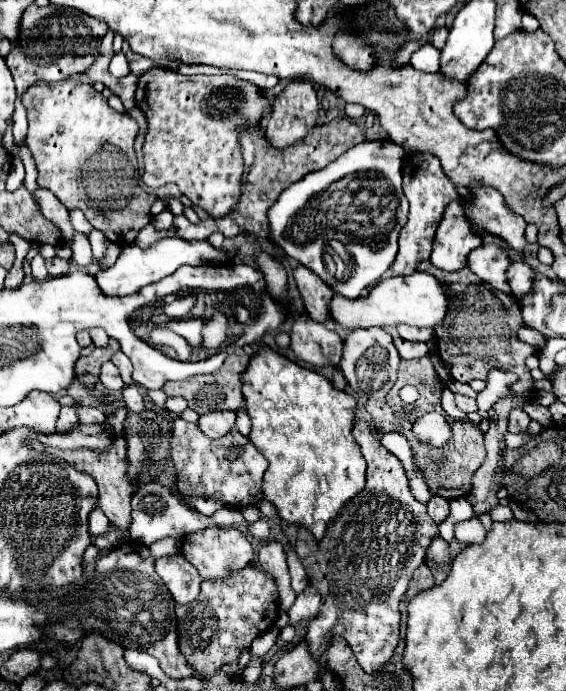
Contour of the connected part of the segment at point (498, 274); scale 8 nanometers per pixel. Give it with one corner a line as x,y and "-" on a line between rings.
484,244
480,248
474,248
468,254
468,268
490,288
502,290
502,292
512,292
506,280
506,268
510,266
508,254
504,248
496,244

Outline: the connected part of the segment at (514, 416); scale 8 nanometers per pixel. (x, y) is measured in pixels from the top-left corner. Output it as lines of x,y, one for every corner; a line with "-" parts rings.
516,408
516,410
512,410
512,412
510,412
508,432
512,432
512,434
520,434
520,432
526,432
528,424
530,424
530,418
528,418
528,414
526,414
524,410

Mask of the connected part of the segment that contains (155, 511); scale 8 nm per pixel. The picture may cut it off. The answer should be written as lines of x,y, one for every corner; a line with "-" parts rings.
152,480
142,484
134,496
132,496
132,524
130,524
130,536
132,540
140,542
140,544
152,544
160,538
172,536
172,538
184,538
190,532
196,532
200,528
208,528
208,526
239,526
244,525
252,537
260,542
270,540
270,526
265,520
258,520
254,523
247,522
239,509
224,507
218,510
212,516
202,516
200,512
192,510
188,504
182,504
166,486
162,486
160,482

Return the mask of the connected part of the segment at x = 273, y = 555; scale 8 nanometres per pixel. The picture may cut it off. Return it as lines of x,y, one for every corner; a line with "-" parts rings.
276,540
266,542
266,546
260,546
260,550
258,550
258,562
260,562
262,570
276,580
278,594
280,594
280,608
288,612
296,600
296,594
290,588
290,572
288,572
288,564
286,564
284,546

